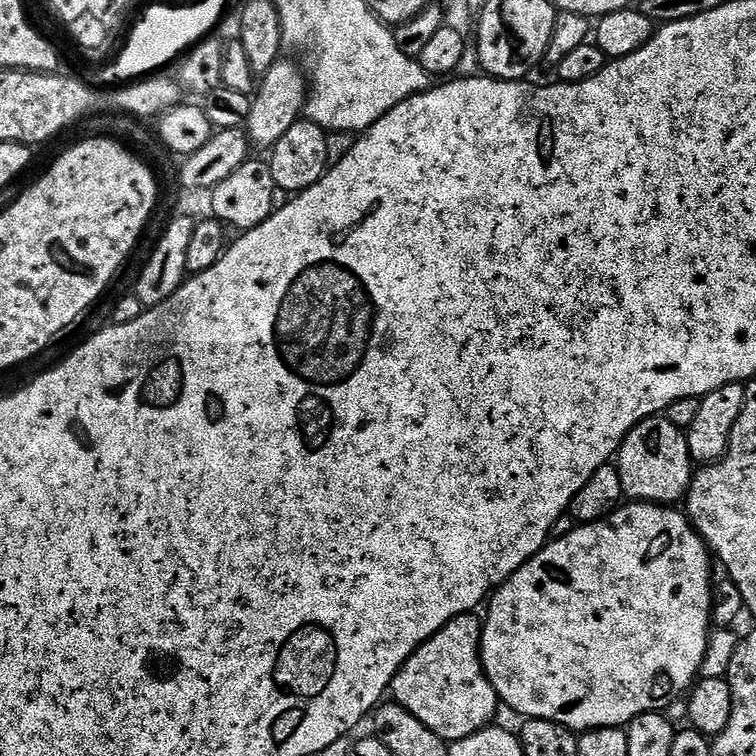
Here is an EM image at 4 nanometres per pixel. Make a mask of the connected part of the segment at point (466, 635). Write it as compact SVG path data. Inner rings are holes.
M469 614L454 618L438 634L434 634L421 648L400 667L400 672L392 679L390 696L395 703L401 704L422 726L430 726L438 738L455 742L470 734L480 732L489 727L496 716L498 697L490 678L484 672L484 664L480 661L480 639L484 629L479 615Z

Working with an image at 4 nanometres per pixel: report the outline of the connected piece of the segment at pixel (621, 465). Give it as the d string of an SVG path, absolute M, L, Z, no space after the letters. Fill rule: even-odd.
M663 415L651 416L649 420L635 424L626 434L626 438L620 444L620 451L615 457L614 463L620 470L622 490L629 501L676 506L685 499L694 475L694 461L688 449L688 437L682 431L681 425L679 428L676 424L679 423L673 422Z

